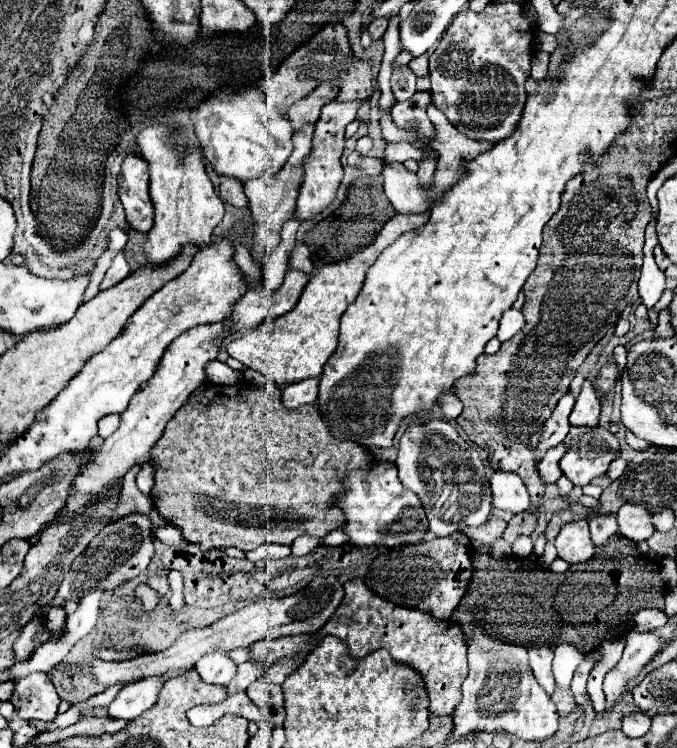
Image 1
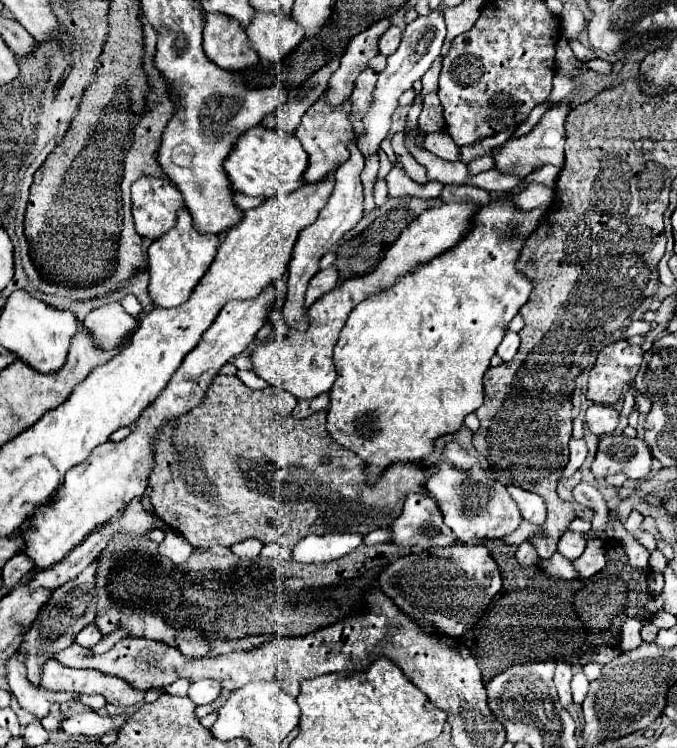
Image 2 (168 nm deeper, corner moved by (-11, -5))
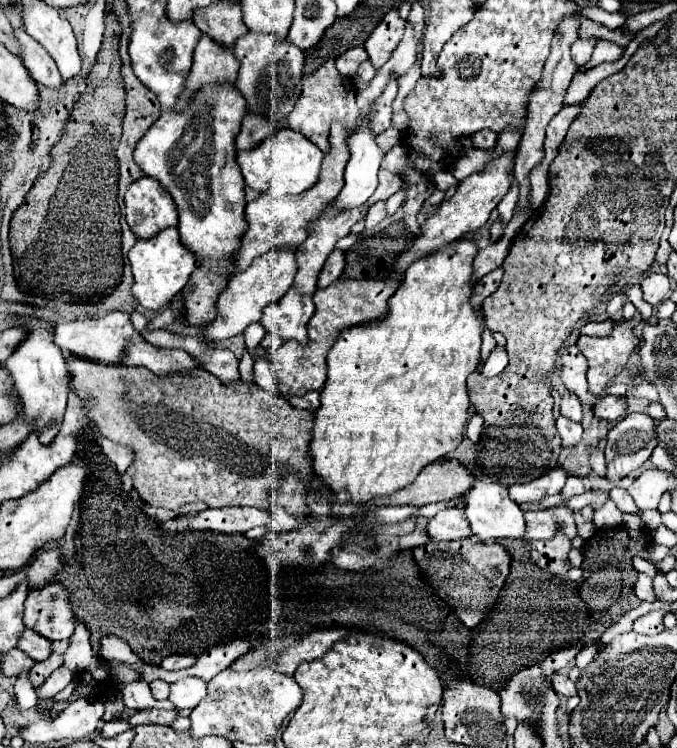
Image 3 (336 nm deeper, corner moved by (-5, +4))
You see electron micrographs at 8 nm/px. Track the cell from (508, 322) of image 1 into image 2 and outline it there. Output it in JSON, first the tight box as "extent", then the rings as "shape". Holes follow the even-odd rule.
{"extent":[497,331,519,363],"shape":[[[509,331],[509,333],[503,337],[501,345],[497,347],[497,355],[507,363],[507,361],[513,359],[513,355],[517,353],[517,349],[519,349],[519,333]]]}

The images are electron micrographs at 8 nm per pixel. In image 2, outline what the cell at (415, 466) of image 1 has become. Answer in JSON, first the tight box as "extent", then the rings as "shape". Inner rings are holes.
{"extent":[427,461,521,543],"shape":[[[437,461],[427,473],[427,495],[431,495],[445,519],[445,525],[455,533],[457,541],[461,543],[479,543],[483,539],[501,539],[515,531],[521,523],[519,509],[515,501],[509,497],[507,489],[497,483],[495,479],[487,479],[481,471],[473,469],[461,469],[455,465],[449,465],[447,461]]]}

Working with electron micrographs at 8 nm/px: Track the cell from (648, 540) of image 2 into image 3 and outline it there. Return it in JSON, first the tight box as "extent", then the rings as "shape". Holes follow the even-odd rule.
{"extent":[593,500,623,528],"shape":[[[607,500],[601,508],[595,510],[593,524],[595,524],[595,528],[615,528],[621,524],[621,516],[623,514],[619,512],[619,508],[611,500]]]}

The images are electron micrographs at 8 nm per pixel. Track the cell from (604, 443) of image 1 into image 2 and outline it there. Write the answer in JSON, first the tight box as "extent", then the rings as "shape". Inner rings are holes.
{"extent":[591,435,651,479],"shape":[[[605,435],[599,439],[597,455],[591,465],[595,479],[625,473],[629,479],[645,479],[651,471],[651,451],[641,439]]]}

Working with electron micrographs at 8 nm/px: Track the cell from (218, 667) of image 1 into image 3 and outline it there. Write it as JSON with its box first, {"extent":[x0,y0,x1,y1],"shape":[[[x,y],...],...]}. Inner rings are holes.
{"extent":[169,678,207,708],"shape":[[[183,678],[175,684],[171,684],[171,696],[169,700],[175,704],[175,708],[195,708],[207,692],[207,682],[203,682],[201,678]]]}

